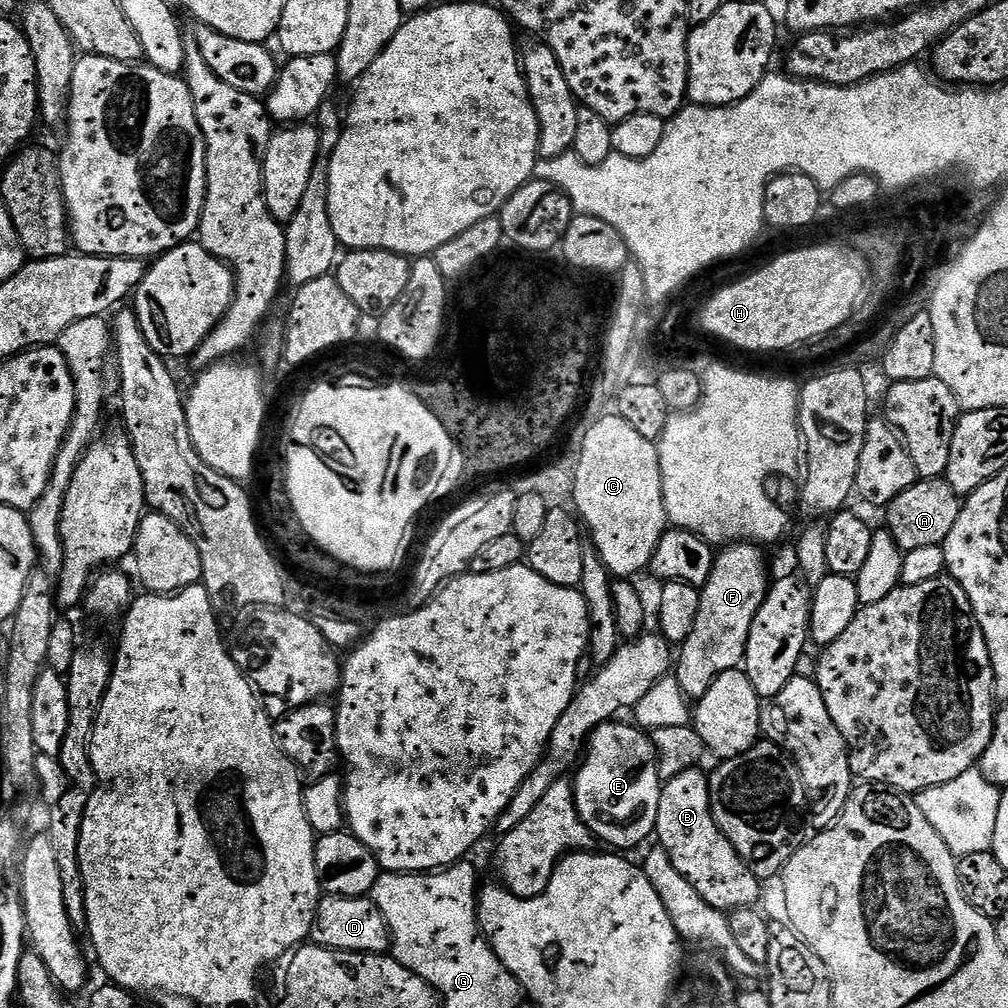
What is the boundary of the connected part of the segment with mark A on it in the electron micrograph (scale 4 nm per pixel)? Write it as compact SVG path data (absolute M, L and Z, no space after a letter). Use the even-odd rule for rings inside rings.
M917 479L910 490L902 490L894 502L890 502L883 513L886 531L894 538L894 542L903 553L919 550L925 546L941 546L954 530L954 522L958 522L958 514L962 507L962 497L948 485L948 481Z

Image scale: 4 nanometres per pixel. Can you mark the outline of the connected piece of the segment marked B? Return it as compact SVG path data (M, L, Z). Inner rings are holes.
M694 767L678 774L678 778L663 781L658 802L655 839L660 839L657 840L659 847L664 848L666 854L670 856L674 868L690 882L691 886L694 886L694 890L710 906L716 907L725 914L736 908L753 907L760 896L762 881L752 873L750 866L738 854L738 850L734 850L734 846L730 846L730 838L726 838L726 834L722 834L722 830L718 830L718 822L714 822L714 814L710 810L709 773L700 771L699 767Z

